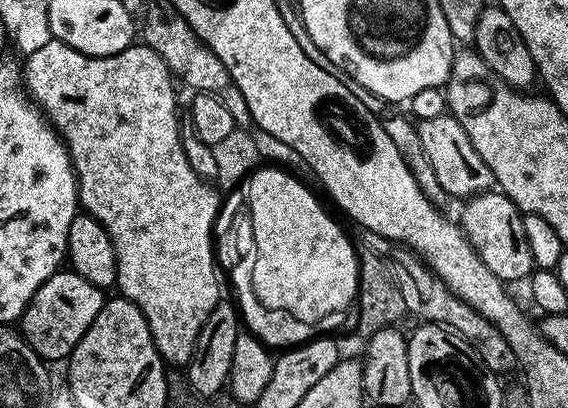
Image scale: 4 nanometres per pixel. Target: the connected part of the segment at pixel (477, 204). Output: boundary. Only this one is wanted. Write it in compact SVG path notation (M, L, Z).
M492 189L481 195L473 195L462 204L463 219L461 226L463 234L473 245L473 249L489 265L489 269L498 279L510 281L510 279L526 280L530 276L535 262L533 253L529 253L529 241L525 241L525 229L523 228L523 215L515 202L498 190Z

